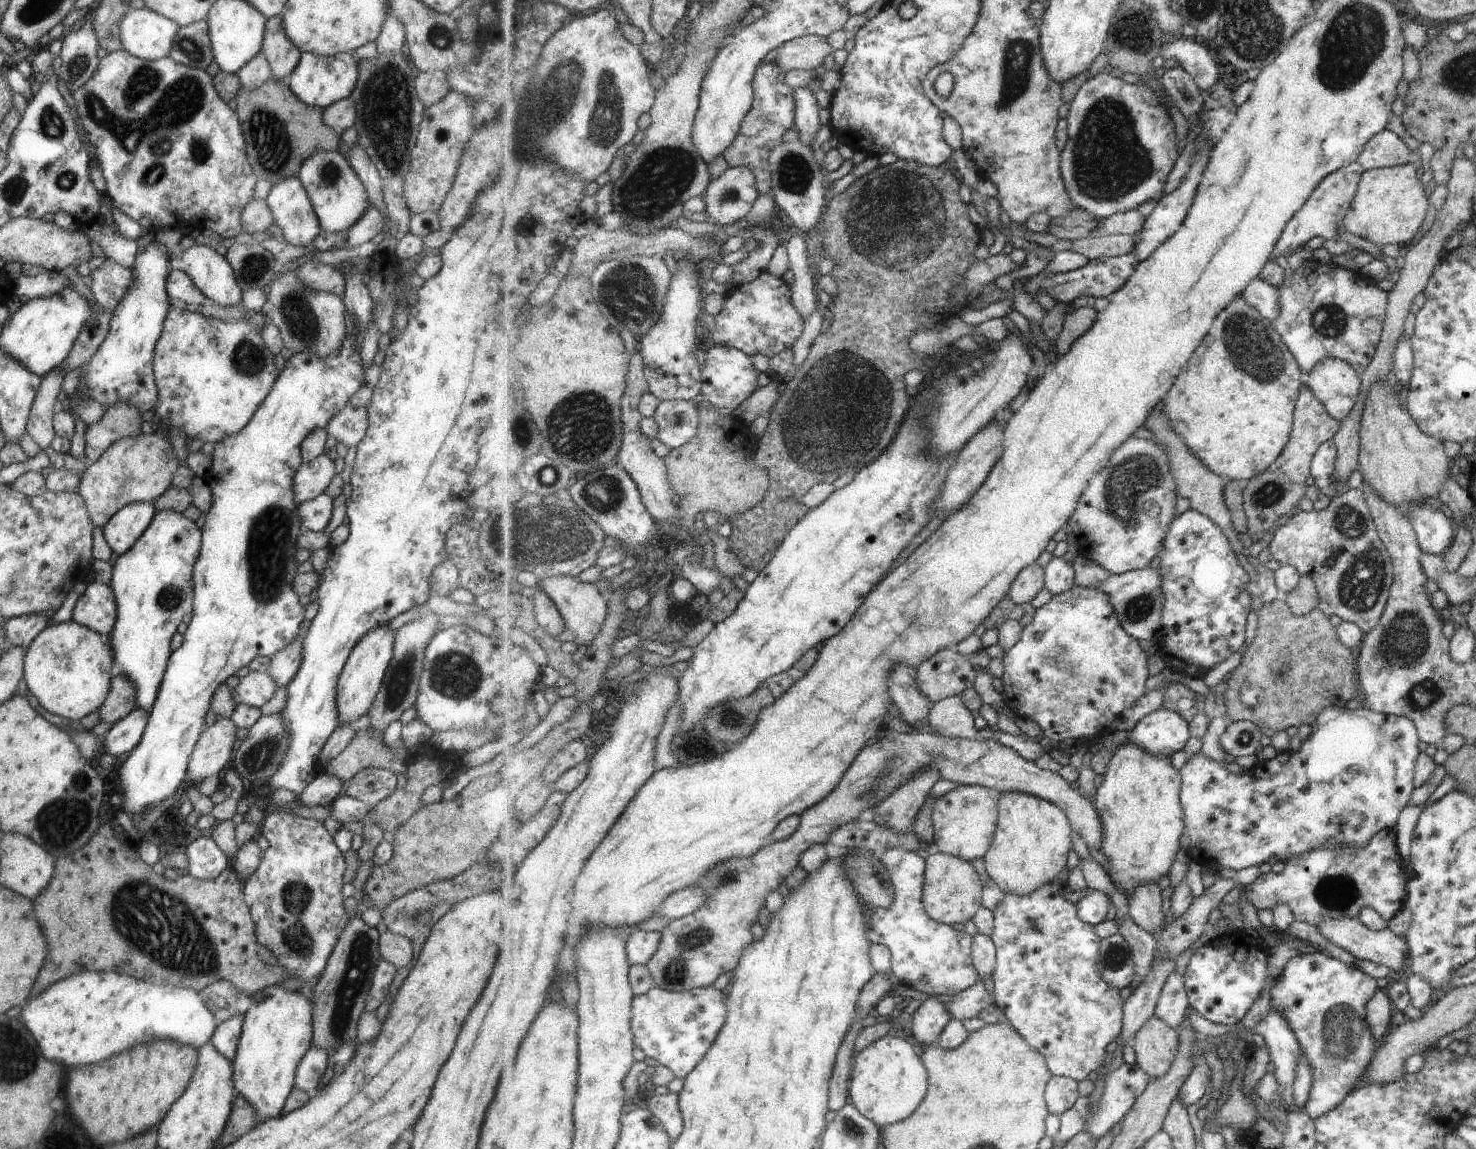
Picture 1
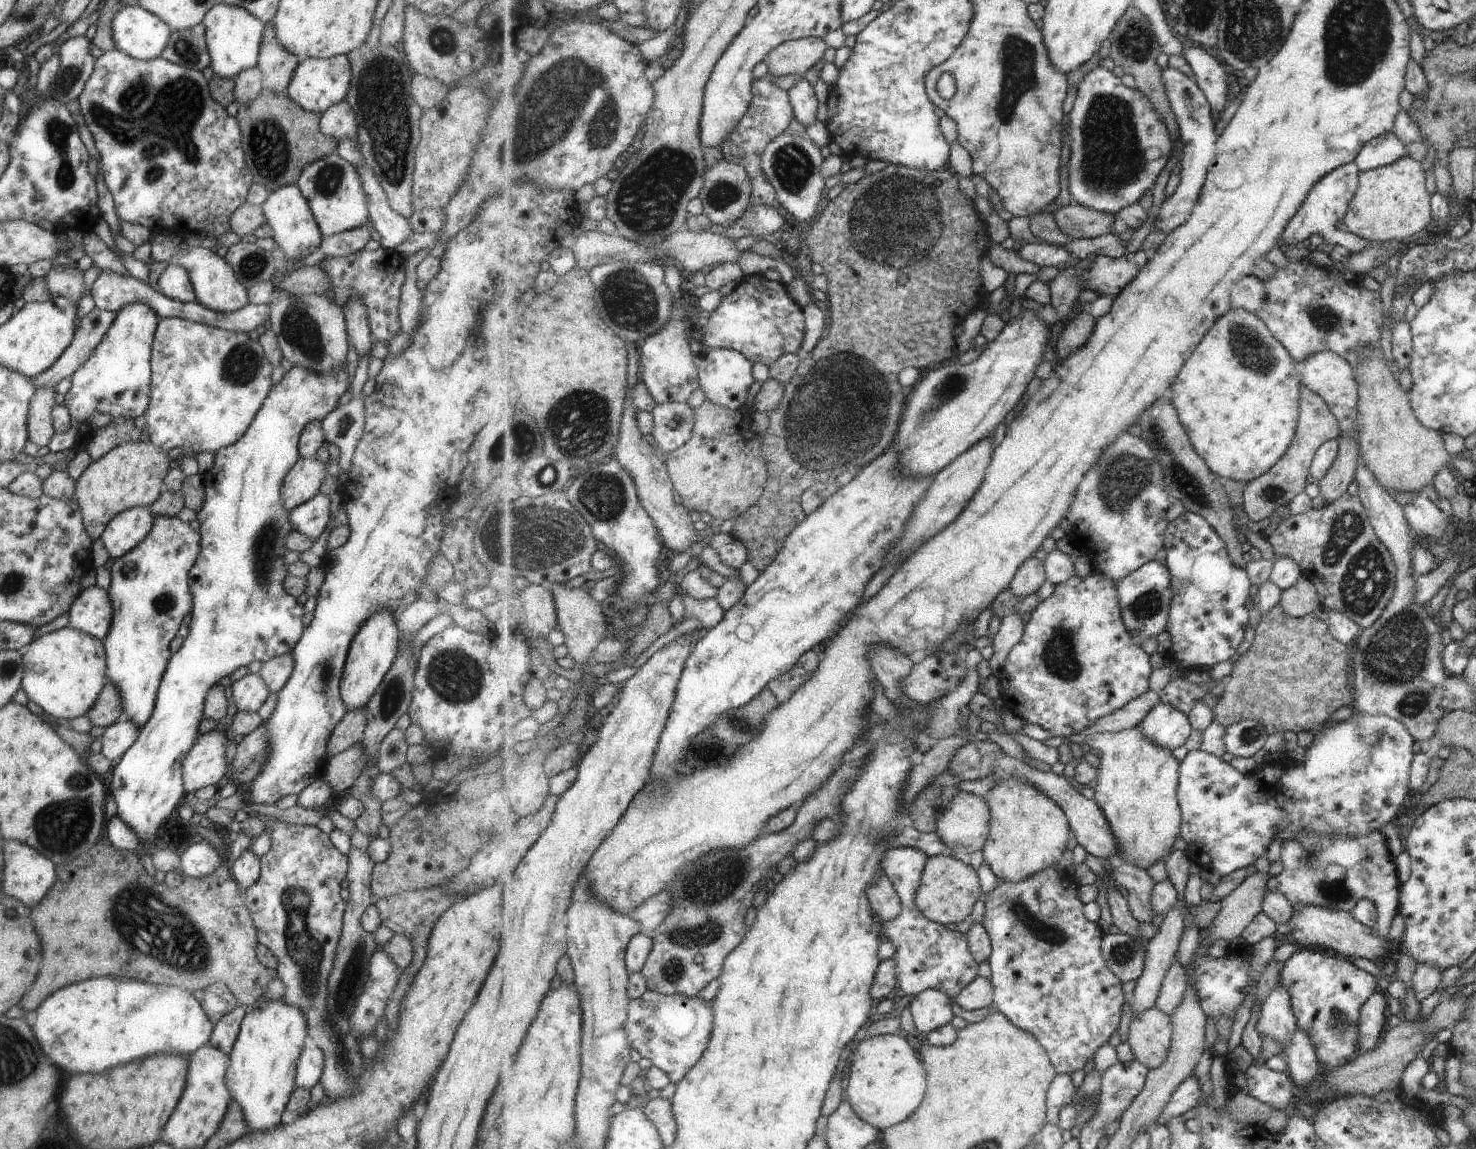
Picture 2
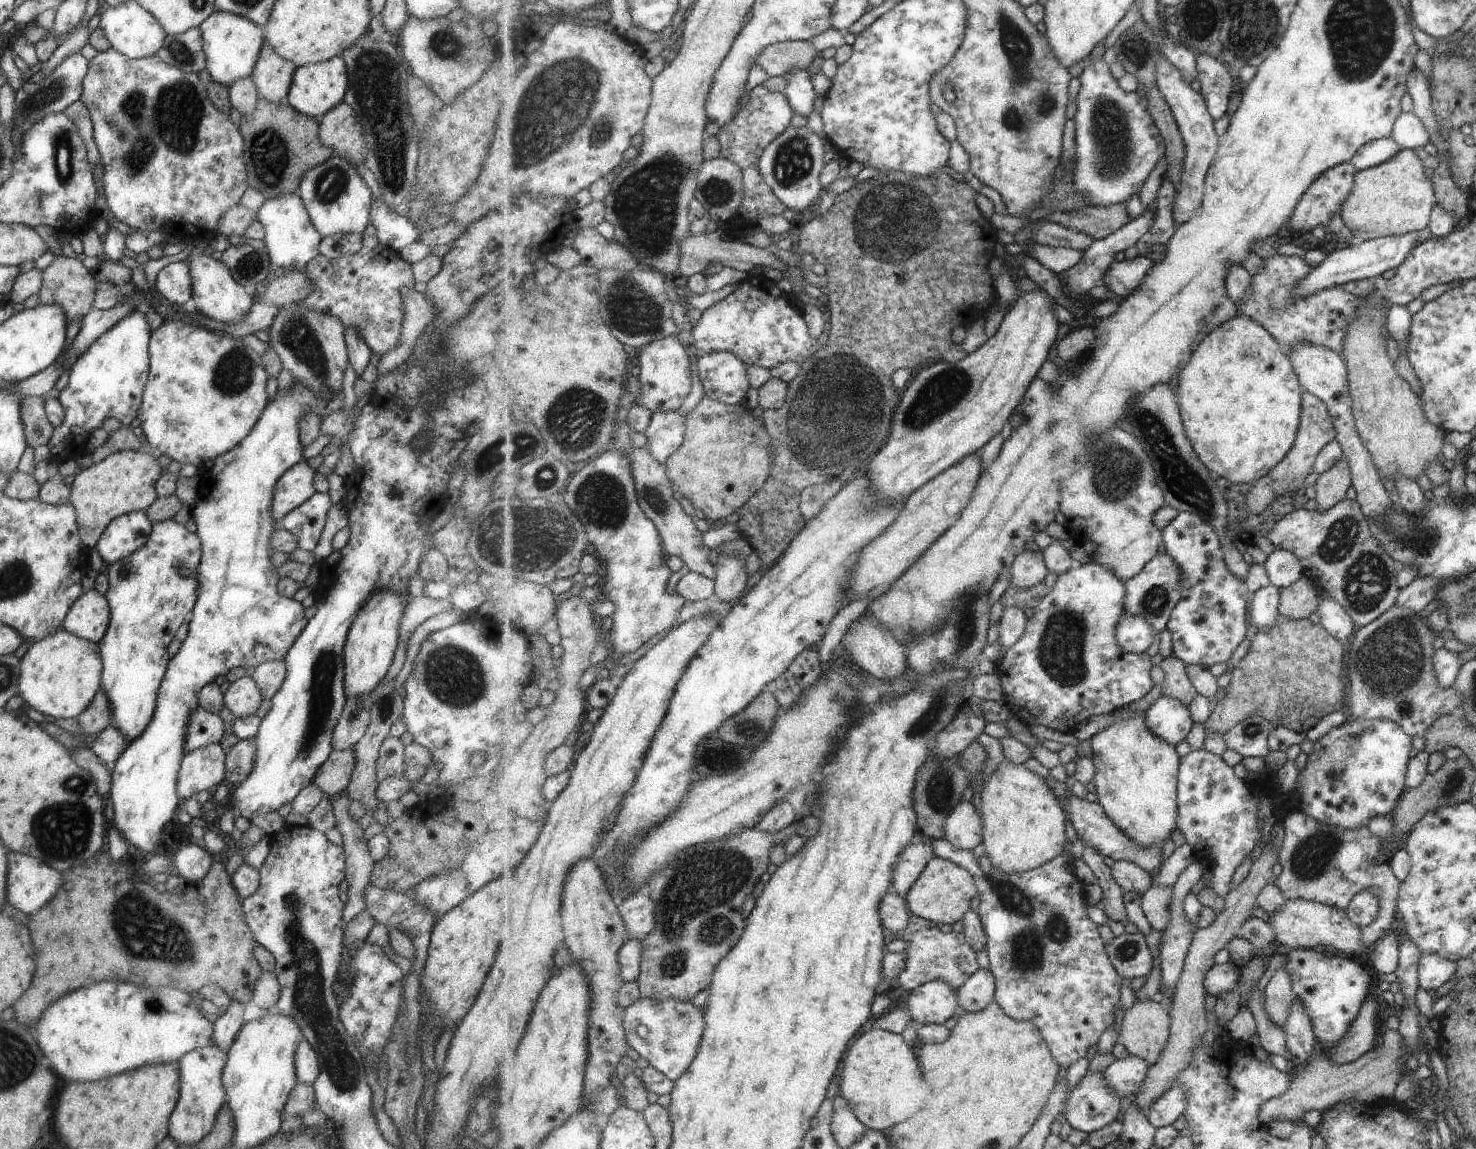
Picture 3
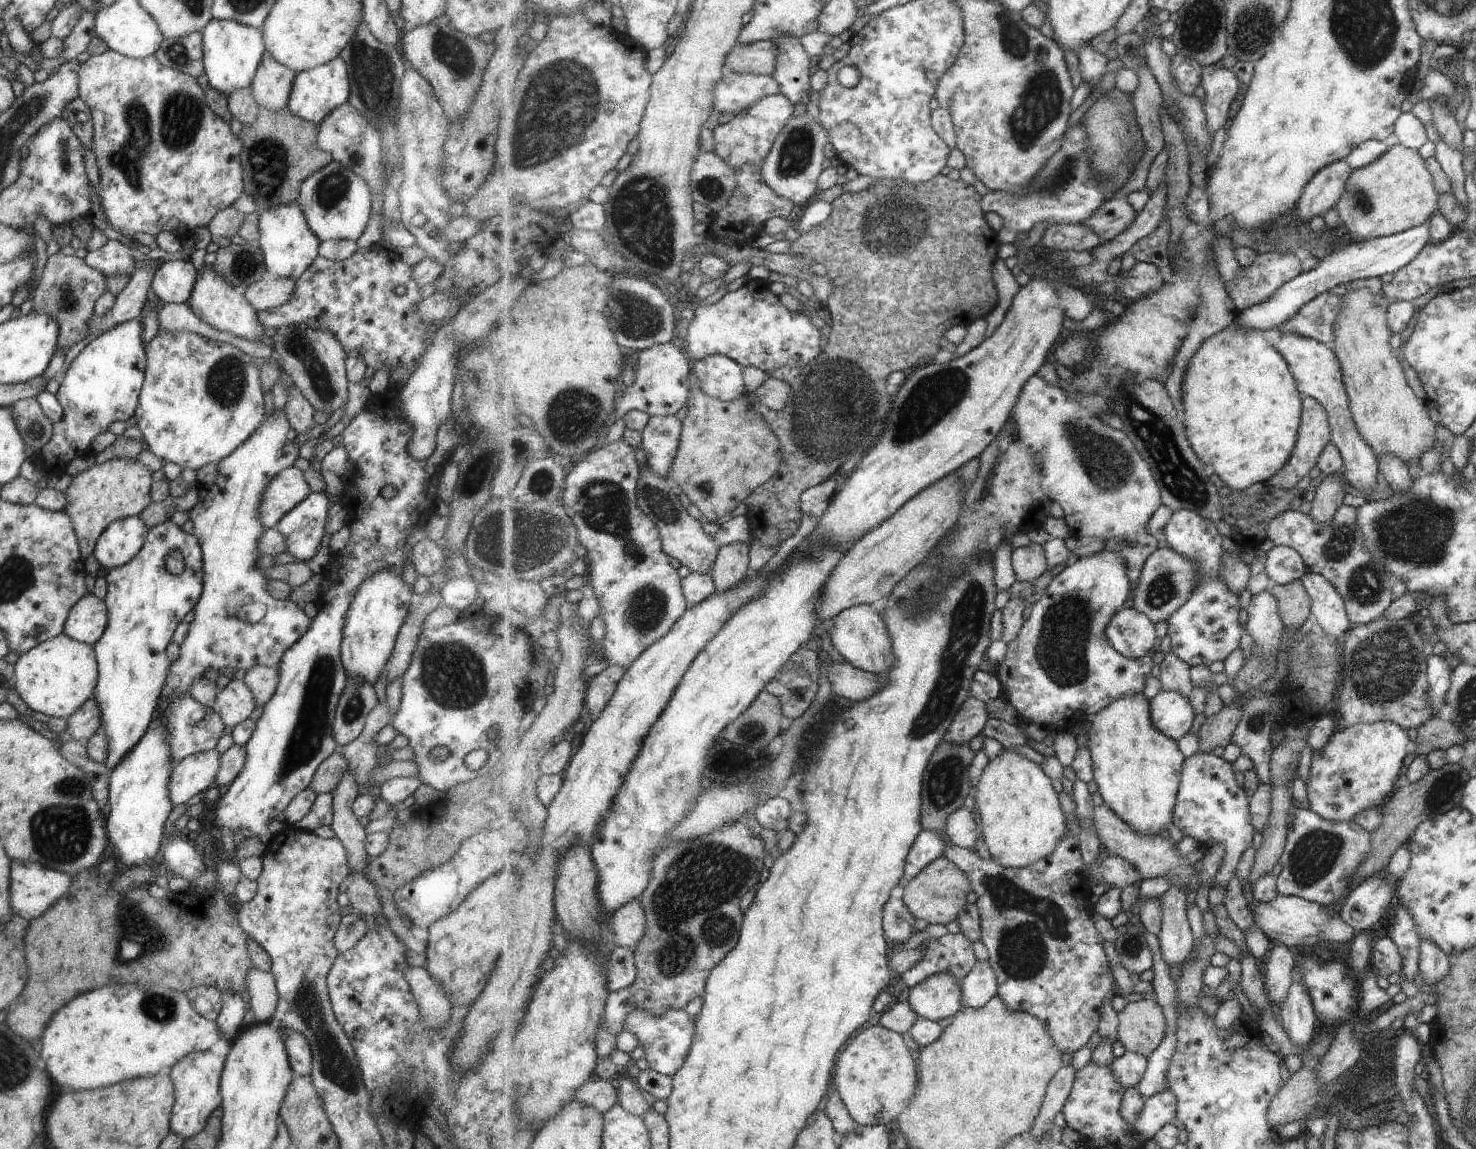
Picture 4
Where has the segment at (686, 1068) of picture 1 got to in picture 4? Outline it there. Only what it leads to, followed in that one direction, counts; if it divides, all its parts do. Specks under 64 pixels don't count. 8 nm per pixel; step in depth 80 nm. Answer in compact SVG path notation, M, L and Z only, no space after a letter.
M637 1007L627 1016L624 1031L633 1033L645 1052L648 1066L661 1074L673 1078L688 1060L696 1038L696 1017L689 1016L684 1009L673 1007L662 1015L652 1015L647 1009Z

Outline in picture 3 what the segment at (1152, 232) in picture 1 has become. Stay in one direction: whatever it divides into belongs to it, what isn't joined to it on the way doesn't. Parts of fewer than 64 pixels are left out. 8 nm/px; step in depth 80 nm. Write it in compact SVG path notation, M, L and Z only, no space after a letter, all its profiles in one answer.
M1161 53L1160 55L1164 58L1161 60L1156 59L1158 70L1156 74L1157 84L1173 111L1186 144L1182 181L1173 205L1173 218L1177 226L1180 226L1189 222L1189 220L1200 213L1208 170L1218 155L1220 136L1215 132L1215 128L1213 128L1214 118L1207 108L1205 97L1201 91L1193 90L1184 79L1182 72L1167 57Z

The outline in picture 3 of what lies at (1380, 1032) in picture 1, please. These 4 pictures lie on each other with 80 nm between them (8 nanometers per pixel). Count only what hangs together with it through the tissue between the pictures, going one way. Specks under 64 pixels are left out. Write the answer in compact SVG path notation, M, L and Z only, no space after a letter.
M1369 993L1369 996L1365 997L1361 1003L1355 1020L1349 1025L1344 1040L1336 1046L1336 1049L1327 1053L1332 1063L1342 1065L1351 1062L1372 1049L1375 1022L1378 1021L1377 1006L1376 1000Z

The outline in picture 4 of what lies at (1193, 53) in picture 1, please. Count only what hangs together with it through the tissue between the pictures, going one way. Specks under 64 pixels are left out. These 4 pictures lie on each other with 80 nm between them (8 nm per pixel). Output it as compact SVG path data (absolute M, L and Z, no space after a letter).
M1221 65L1202 67L1202 88L1204 89L1204 111L1211 134L1217 134L1229 118L1231 104L1241 88L1242 82L1232 69Z

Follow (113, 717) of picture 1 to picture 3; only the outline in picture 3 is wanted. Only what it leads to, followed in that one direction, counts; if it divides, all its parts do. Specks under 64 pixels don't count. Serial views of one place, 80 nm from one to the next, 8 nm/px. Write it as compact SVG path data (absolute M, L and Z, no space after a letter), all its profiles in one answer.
M101 688L93 695L92 701L76 716L80 733L85 736L98 733L110 724L110 706Z

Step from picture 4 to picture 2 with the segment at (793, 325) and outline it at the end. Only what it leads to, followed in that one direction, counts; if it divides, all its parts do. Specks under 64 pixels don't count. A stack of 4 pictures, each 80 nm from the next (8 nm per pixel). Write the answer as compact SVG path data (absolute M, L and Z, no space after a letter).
M762 273L753 274L749 276L749 278L744 278L742 281L740 281L735 286L735 289L721 300L718 308L715 311L711 312L711 316L709 316L707 320L699 322L698 326L701 328L703 333L703 347L707 347L708 349L733 349L739 351L740 353L743 353L753 364L755 364L755 362L762 362L765 363L767 366L770 366L771 363L774 363L779 357L782 357L787 353L799 354L799 358L803 358L802 361L807 358L801 356L801 354L803 354L803 352L801 352L802 342L804 341L806 335L806 324L803 308L801 308L792 299L792 295L789 294L786 285L781 282L769 280L769 278L766 278L765 275L763 275Z

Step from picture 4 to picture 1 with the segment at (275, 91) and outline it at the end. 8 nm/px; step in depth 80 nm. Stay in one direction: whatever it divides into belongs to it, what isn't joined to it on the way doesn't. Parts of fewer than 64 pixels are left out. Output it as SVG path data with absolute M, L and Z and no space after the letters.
M281 13L267 19L261 52L268 62L271 77L278 81L287 80L287 76L297 66L301 52L286 37Z

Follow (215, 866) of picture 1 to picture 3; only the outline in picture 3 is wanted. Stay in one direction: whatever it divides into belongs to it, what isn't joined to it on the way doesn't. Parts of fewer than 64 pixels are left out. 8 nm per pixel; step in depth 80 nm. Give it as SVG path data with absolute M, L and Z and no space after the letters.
M201 846L180 847L173 856L172 864L172 872L182 876L186 882L194 883L201 880L210 869L211 854Z

